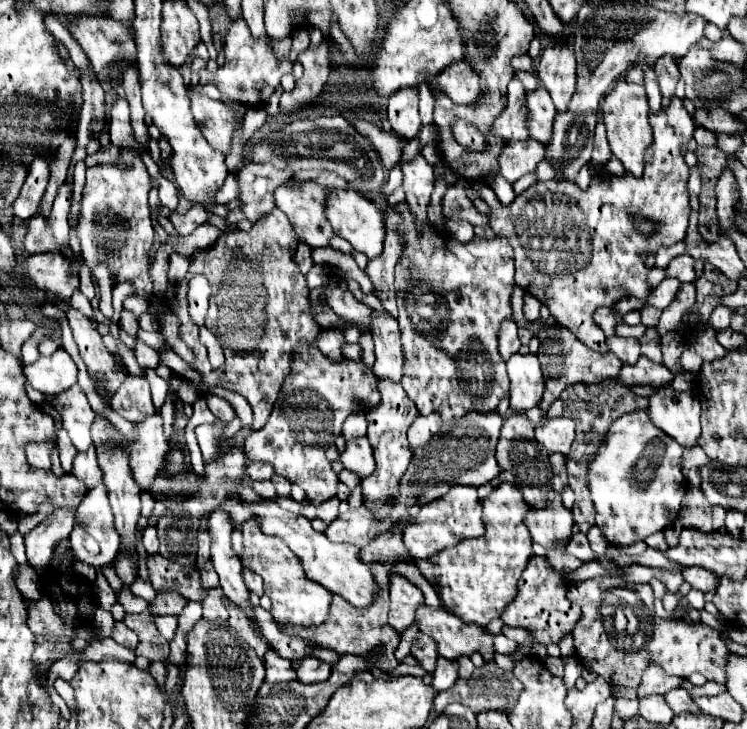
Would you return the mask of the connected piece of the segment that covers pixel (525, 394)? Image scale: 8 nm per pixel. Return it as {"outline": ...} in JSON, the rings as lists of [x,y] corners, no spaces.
{"outline":[[[516,353],[516,357],[508,359],[506,367],[510,377],[510,407],[514,411],[528,411],[536,407],[546,385],[538,357],[532,353]]]}

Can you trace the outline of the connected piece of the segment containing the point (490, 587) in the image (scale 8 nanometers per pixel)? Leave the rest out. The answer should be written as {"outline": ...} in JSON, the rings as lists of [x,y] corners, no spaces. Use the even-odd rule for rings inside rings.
{"outline":[[[500,483],[482,501],[482,507],[486,527],[482,537],[460,541],[454,547],[434,553],[430,559],[418,559],[416,565],[430,583],[436,583],[446,611],[454,613],[468,625],[474,623],[486,627],[492,619],[498,619],[506,605],[516,597],[518,579],[532,555],[532,539],[522,523],[530,507],[518,487]]]}

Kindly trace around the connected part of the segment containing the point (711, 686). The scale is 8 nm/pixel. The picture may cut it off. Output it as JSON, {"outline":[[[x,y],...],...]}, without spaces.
{"outline":[[[688,681],[682,685],[691,696],[716,696],[726,691],[726,686],[714,681],[707,681],[702,687],[692,687]]]}

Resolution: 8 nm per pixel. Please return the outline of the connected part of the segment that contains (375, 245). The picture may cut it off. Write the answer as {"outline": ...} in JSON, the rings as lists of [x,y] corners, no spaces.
{"outline":[[[330,189],[330,193],[326,193],[326,219],[330,221],[334,235],[346,239],[354,247],[354,251],[364,253],[368,259],[374,259],[378,257],[378,253],[382,253],[382,243],[386,237],[384,215],[362,193],[354,189]]]}

